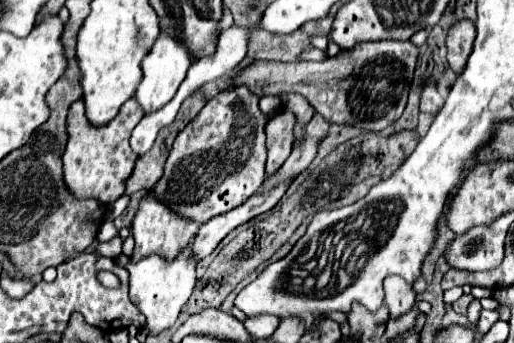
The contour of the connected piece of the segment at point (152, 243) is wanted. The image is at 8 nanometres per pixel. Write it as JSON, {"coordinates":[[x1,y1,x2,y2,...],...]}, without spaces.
{"coordinates":[[144,196,140,202,140,208,132,220,132,236,136,240,132,262,142,260,144,256,150,256,150,254,158,254,164,260,172,262,182,250,188,248,190,238,194,238,196,232,198,232,198,222,180,218,178,214,170,212,170,208,166,208,162,202,156,202,156,198]]}

